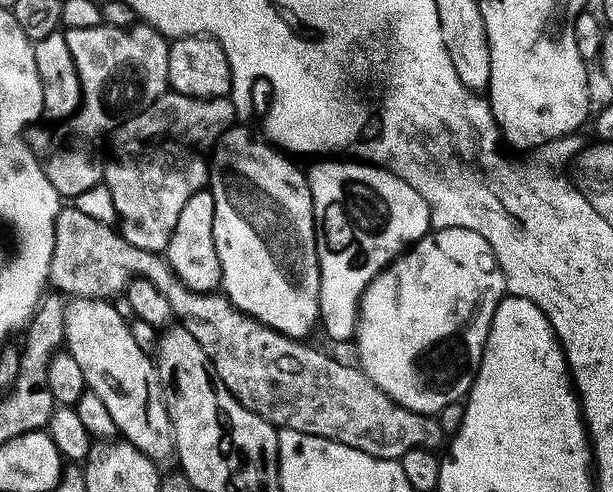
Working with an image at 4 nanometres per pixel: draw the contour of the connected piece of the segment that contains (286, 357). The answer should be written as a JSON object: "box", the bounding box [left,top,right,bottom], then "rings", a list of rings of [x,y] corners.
{"box":[49,206,443,460],"rings":[[[69,206],[62,207],[61,212],[59,213],[59,215],[57,215],[57,221],[55,222],[55,250],[53,251],[53,257],[51,258],[51,262],[49,263],[49,284],[52,285],[52,287],[56,289],[56,291],[64,294],[66,297],[69,298],[76,298],[82,296],[83,298],[91,298],[92,300],[109,300],[110,298],[122,295],[125,289],[128,288],[129,283],[131,283],[132,280],[138,278],[142,280],[149,280],[151,283],[153,283],[153,285],[155,285],[158,288],[160,292],[164,294],[164,296],[167,298],[167,302],[171,302],[171,310],[173,311],[176,323],[183,325],[184,328],[187,330],[187,334],[191,334],[191,338],[195,338],[195,342],[199,342],[199,346],[203,346],[203,354],[207,354],[207,358],[211,358],[211,366],[215,366],[215,374],[219,374],[219,378],[223,382],[223,386],[227,386],[227,390],[229,391],[229,393],[233,395],[233,397],[235,397],[240,404],[242,404],[243,406],[247,406],[247,410],[251,410],[255,414],[259,414],[260,416],[262,416],[264,420],[266,420],[267,422],[271,422],[274,428],[278,430],[283,428],[290,428],[291,430],[299,430],[303,434],[311,434],[312,436],[318,436],[319,438],[327,438],[328,440],[334,440],[335,442],[339,442],[343,446],[351,446],[355,450],[363,450],[364,452],[366,452],[367,454],[371,454],[375,458],[383,458],[384,460],[400,460],[403,454],[407,454],[407,450],[415,450],[416,448],[428,448],[430,450],[437,450],[440,449],[439,446],[441,444],[441,441],[443,444],[443,435],[440,428],[440,422],[436,415],[425,416],[421,412],[412,412],[411,410],[407,410],[403,406],[399,406],[399,402],[395,402],[394,400],[392,400],[392,398],[390,398],[390,396],[388,396],[387,394],[383,394],[383,390],[379,390],[379,386],[375,386],[375,382],[371,382],[371,378],[367,378],[367,374],[361,371],[360,367],[354,366],[352,363],[350,363],[351,365],[340,364],[339,361],[332,360],[332,358],[329,357],[327,353],[320,352],[319,349],[312,348],[311,345],[305,344],[309,342],[302,342],[300,339],[294,338],[292,336],[285,336],[283,335],[282,332],[276,332],[276,330],[273,328],[265,327],[264,324],[260,324],[255,318],[251,318],[245,312],[240,312],[239,309],[236,308],[234,304],[232,304],[229,301],[229,297],[224,294],[218,294],[216,291],[196,292],[195,290],[191,290],[181,281],[180,278],[177,277],[177,275],[174,272],[171,271],[171,269],[169,269],[169,261],[165,259],[164,255],[155,252],[148,252],[147,250],[139,250],[135,246],[131,246],[131,242],[127,242],[126,240],[124,240],[120,234],[120,231],[118,231],[118,229],[114,227],[114,225],[112,228],[111,225],[104,224],[104,222],[101,220],[96,220],[96,218],[93,217],[91,213],[84,212],[84,210],[81,208],[69,208]]]}

